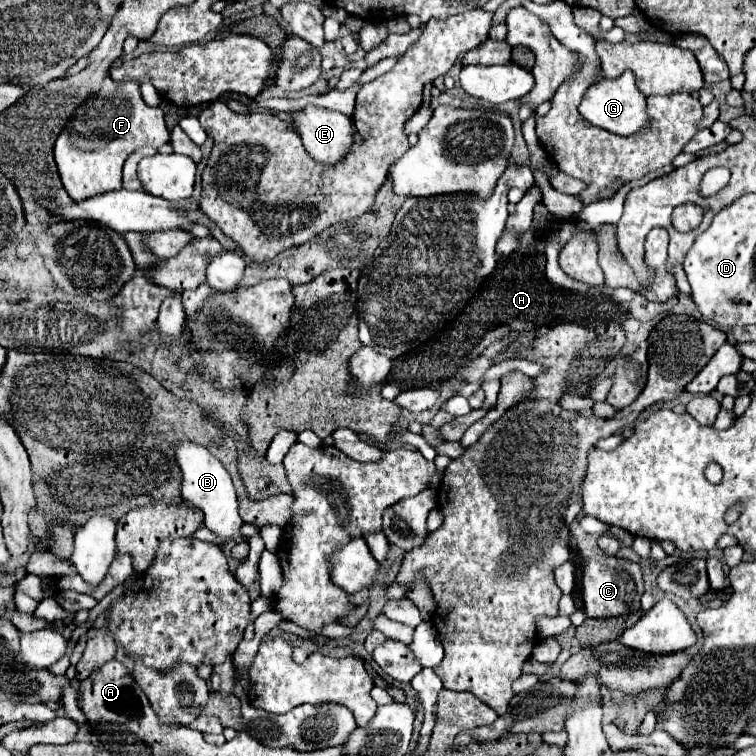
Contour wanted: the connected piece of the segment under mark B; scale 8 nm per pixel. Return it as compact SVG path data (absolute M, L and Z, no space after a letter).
M177 440L173 444L175 448L175 460L181 468L183 474L183 482L181 482L181 494L183 500L189 506L195 506L199 510L203 510L205 514L205 528L209 528L211 532L215 532L219 538L227 538L227 540L243 540L241 536L241 516L237 512L237 496L235 496L235 486L233 480L229 476L229 472L225 470L225 466L221 464L219 458L215 458L205 446L197 444L197 442L189 442L189 440Z

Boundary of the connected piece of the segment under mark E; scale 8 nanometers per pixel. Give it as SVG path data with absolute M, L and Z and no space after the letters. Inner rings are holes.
M305 106L301 110L289 112L289 126L293 126L293 130L297 130L297 134L303 140L305 150L321 164L333 164L339 162L345 152L349 150L351 142L353 142L353 130L351 130L351 118L341 114L341 112L333 112L333 110L325 110L325 108L317 108L317 106Z

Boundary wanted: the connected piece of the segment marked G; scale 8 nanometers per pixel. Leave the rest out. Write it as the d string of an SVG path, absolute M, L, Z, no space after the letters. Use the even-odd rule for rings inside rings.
M625 70L619 78L613 78L613 80L603 78L601 82L591 84L579 104L579 114L593 126L599 126L599 128L603 128L611 134L619 134L619 136L629 136L647 126L645 96L641 96L641 92L637 90L635 78L629 70Z

